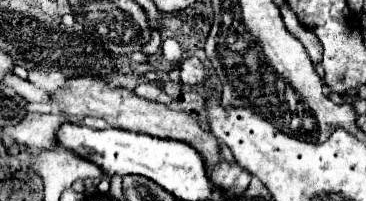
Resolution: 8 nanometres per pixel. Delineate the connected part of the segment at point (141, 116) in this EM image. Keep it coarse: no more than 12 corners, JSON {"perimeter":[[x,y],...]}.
{"perimeter":[[92,75],[52,95],[62,113],[184,141],[208,167],[218,139],[184,111]]}

